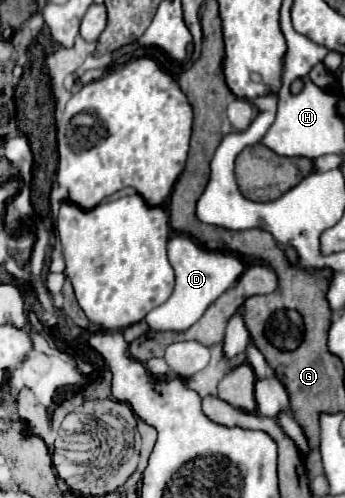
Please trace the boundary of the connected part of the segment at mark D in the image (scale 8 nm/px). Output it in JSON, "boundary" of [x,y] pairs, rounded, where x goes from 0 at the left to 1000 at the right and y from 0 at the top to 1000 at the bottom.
{"boundary":[[[504,472],[487,484],[487,524],[510,548],[510,576],[481,608],[441,620],[417,645],[441,665],[539,665],[551,661],[574,637],[614,612],[649,584],[684,572],[707,544],[707,528],[672,512],[641,504],[586,500],[539,472]]]}

